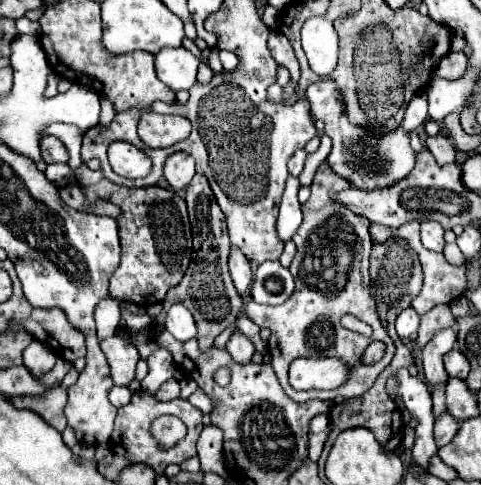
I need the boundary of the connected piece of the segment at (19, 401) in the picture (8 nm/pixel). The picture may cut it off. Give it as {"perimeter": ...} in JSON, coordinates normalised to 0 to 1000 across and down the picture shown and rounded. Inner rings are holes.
{"perimeter":[[[131,796],[98,804],[98,812],[77,812],[77,816],[31,816],[23,829],[35,841],[60,841],[77,849],[98,874],[106,874],[114,887],[131,891],[139,882],[139,866],[131,854],[135,829],[139,829],[139,804]]]}

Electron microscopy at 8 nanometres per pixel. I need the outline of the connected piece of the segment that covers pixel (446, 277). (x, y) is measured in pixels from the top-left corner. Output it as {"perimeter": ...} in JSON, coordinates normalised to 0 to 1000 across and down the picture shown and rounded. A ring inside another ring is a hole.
{"perimeter":[[[850,458],[850,462],[834,466],[830,474],[771,462],[767,474],[771,474],[771,495],[775,499],[800,499],[805,491],[813,491],[813,482],[821,482],[821,487],[834,487],[838,495],[846,495],[854,503],[854,511],[871,524],[871,536],[875,536],[875,548],[879,548],[879,565],[884,565],[884,581],[879,581],[875,606],[854,623],[854,631],[863,635],[867,647],[884,647],[888,639],[896,639],[909,627],[938,627],[946,614],[954,614],[967,602],[967,548],[942,548],[942,544],[933,544],[921,532],[921,524],[879,511],[875,491],[871,491],[871,458]]]}

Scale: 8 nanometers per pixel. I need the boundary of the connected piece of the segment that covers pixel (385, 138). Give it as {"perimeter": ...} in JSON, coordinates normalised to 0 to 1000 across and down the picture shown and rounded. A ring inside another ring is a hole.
{"perimeter":[[[672,165],[672,169],[647,173],[634,190],[634,202],[642,206],[647,239],[655,247],[676,252],[676,276],[692,289],[692,309],[680,322],[684,342],[696,351],[696,359],[721,367],[734,384],[755,392],[775,392],[784,384],[817,379],[859,351],[863,309],[850,297],[850,276],[834,264],[821,264],[817,272],[796,276],[788,268],[763,268],[751,260],[726,256],[717,239],[713,198],[696,169]],[[751,318],[771,318],[771,322],[751,322]]]}

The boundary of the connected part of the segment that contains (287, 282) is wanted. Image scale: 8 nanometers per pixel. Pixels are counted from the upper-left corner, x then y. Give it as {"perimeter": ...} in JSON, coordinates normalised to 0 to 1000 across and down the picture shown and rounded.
{"perimeter":[[[547,540],[530,561],[522,610],[538,627],[588,627],[609,606],[613,581],[597,553],[580,540]]]}

